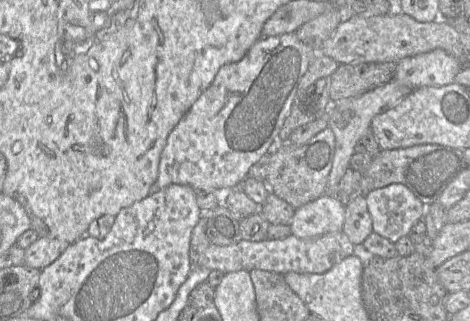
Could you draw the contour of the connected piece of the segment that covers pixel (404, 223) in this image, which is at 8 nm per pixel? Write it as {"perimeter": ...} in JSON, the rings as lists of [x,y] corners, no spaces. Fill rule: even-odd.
{"perimeter":[[[391,184],[365,195],[374,233],[395,243],[423,218],[426,205],[403,184]]]}

